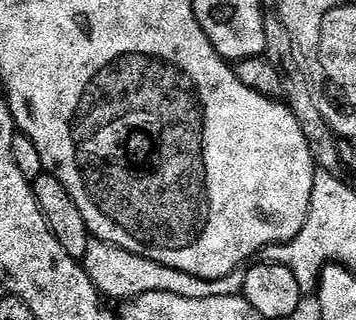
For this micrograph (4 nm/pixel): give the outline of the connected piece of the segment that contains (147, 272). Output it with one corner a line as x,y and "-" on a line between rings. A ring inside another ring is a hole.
95,237
89,238
86,253
82,264
89,279
93,282
98,292
105,298
127,301
136,299
142,293
166,292
174,293
180,297
222,297
243,294
245,273
247,268
236,267
226,277
220,279
204,279
194,277
193,274
182,273
160,262
150,261
138,254
114,246
112,243
102,242

